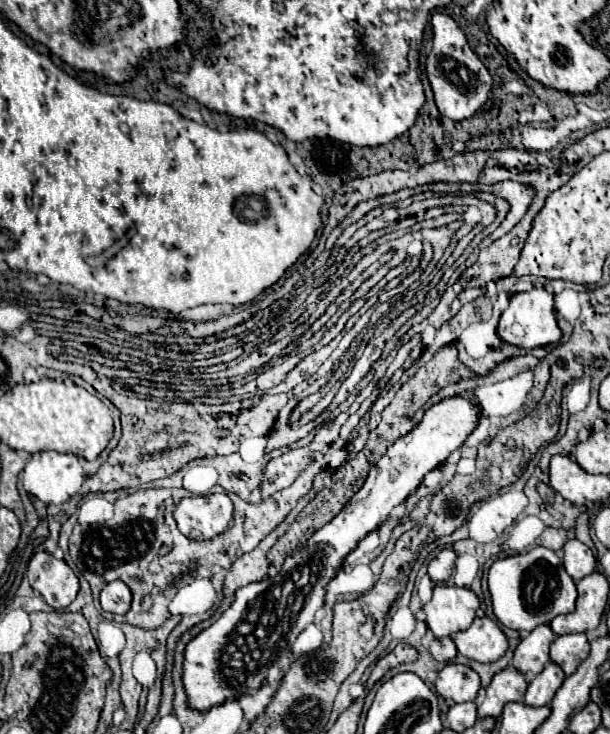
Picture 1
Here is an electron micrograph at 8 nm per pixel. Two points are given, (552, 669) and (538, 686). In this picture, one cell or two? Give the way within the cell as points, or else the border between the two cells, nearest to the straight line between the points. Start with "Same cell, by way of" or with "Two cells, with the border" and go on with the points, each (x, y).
Same cell, by way of (543, 678)

